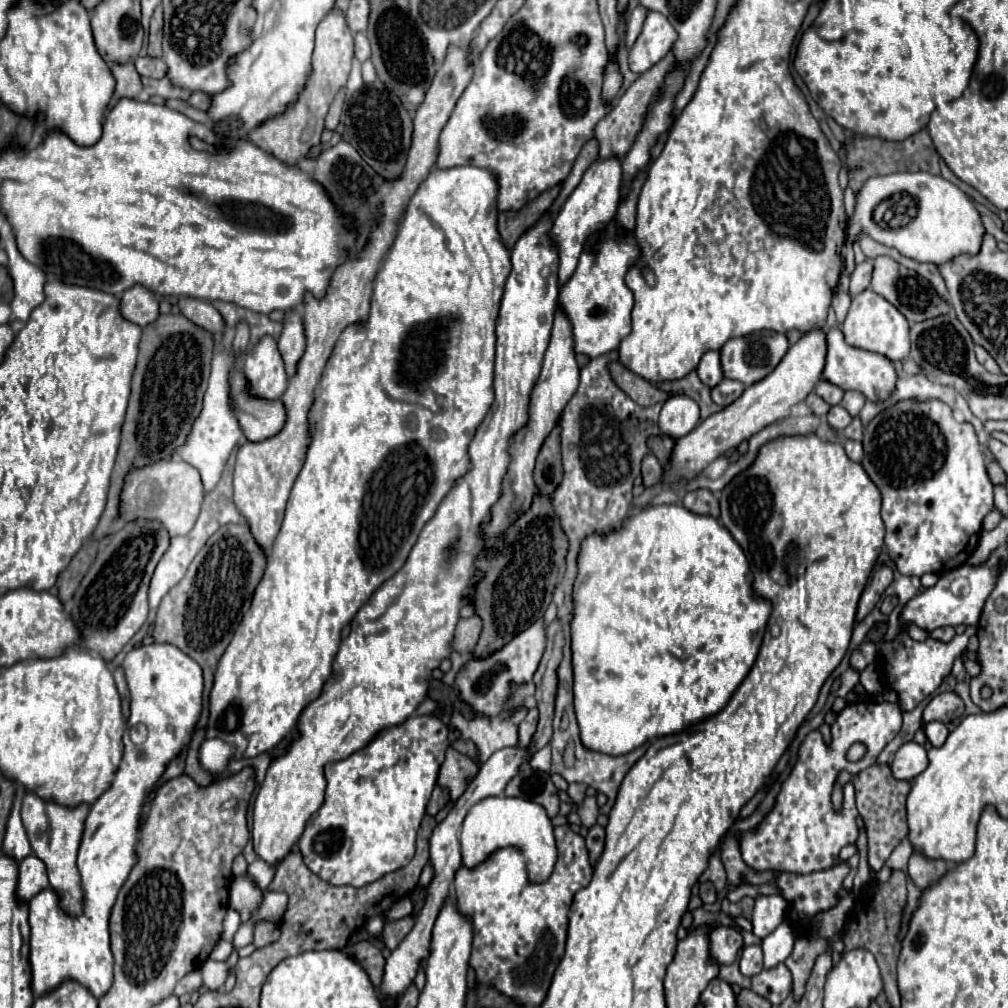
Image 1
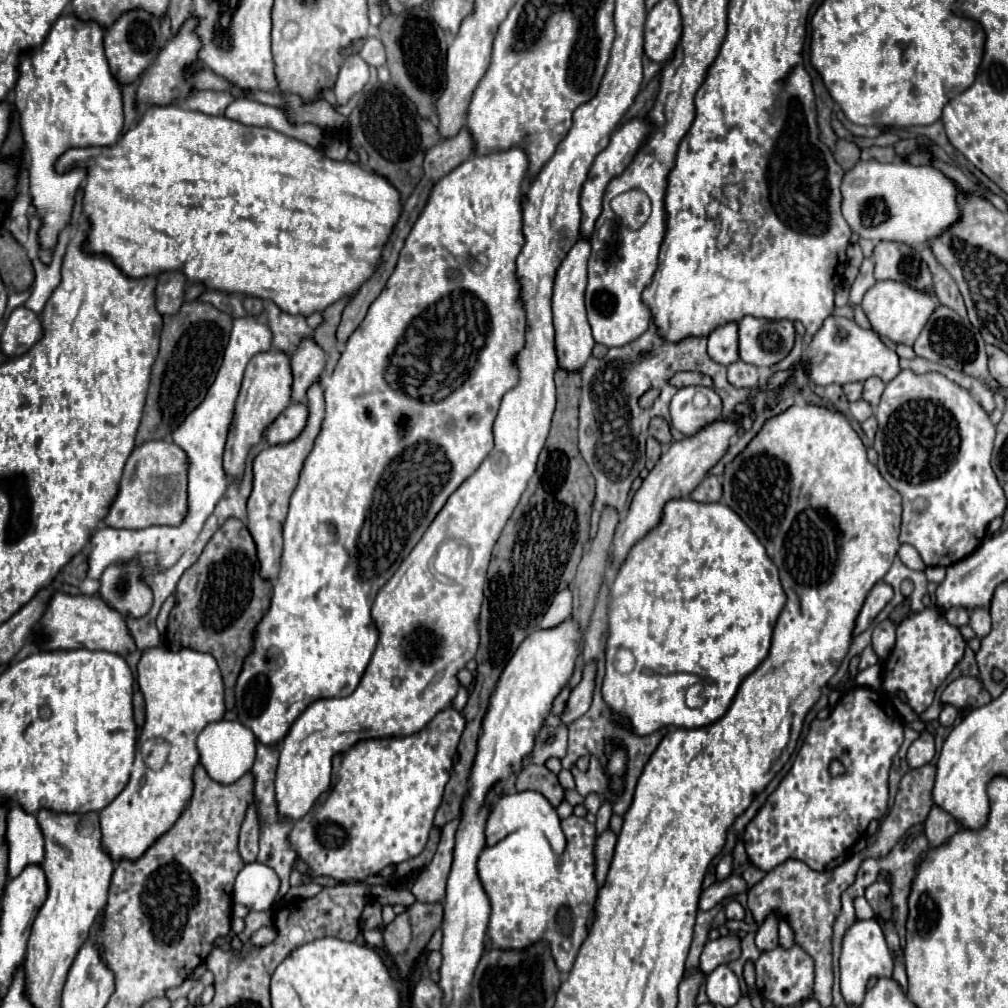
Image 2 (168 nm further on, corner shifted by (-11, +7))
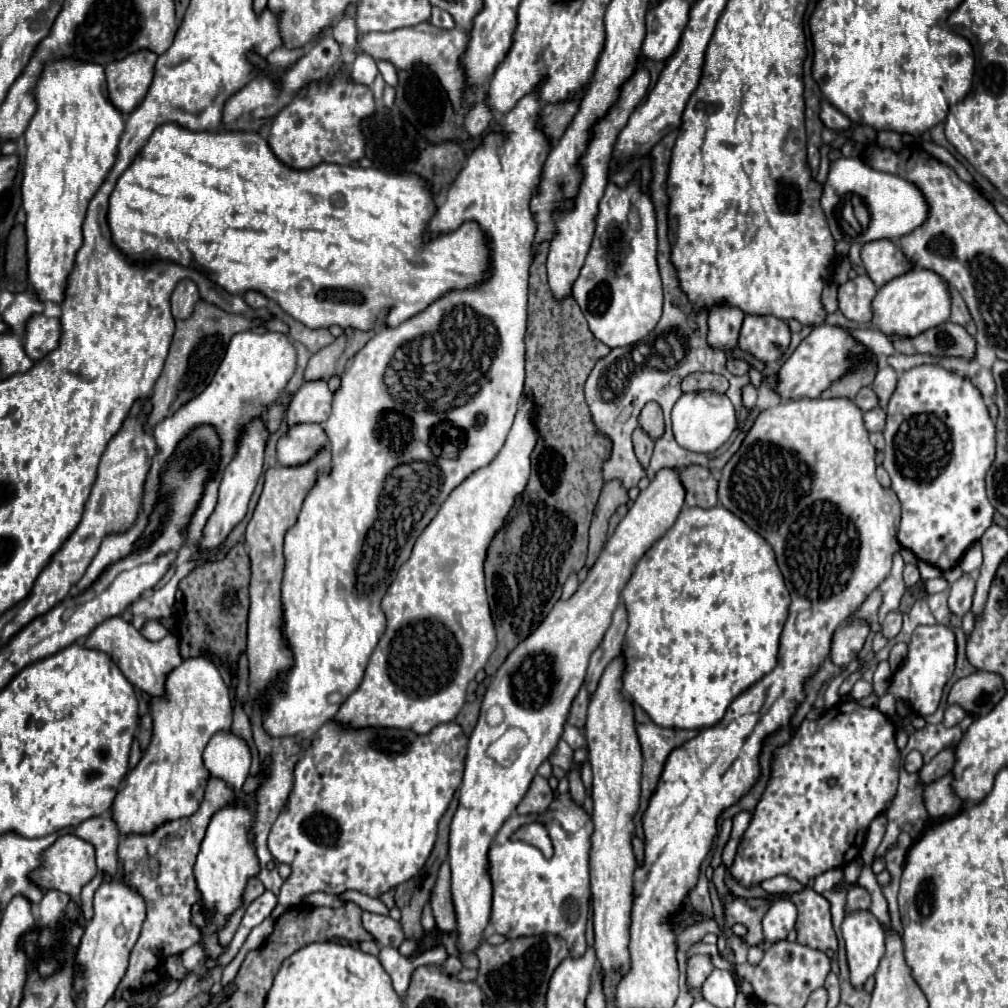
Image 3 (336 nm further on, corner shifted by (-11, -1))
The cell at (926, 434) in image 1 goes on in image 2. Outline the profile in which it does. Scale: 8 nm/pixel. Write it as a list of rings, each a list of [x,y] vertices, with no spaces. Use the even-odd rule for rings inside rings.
[[[908,369],[900,371],[884,389],[882,401],[876,407],[876,419],[878,419],[878,433],[876,433],[876,441],[874,441],[874,449],[878,453],[878,471],[880,475],[902,495],[902,531],[900,531],[900,543],[908,543],[912,547],[916,547],[916,551],[920,553],[924,565],[942,565],[948,567],[964,557],[968,557],[970,553],[974,553],[986,533],[986,527],[992,519],[1000,517],[1006,509],[1006,497],[1004,491],[1000,487],[1000,483],[996,481],[996,475],[990,467],[990,453],[992,453],[992,445],[994,445],[994,425],[988,417],[988,413],[982,409],[982,405],[966,391],[960,389],[960,385],[956,385],[954,381],[948,381],[948,377],[944,377],[942,373],[912,373]]]

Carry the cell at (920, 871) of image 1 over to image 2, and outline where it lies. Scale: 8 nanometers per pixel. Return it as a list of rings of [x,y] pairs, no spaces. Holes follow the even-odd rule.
[[[934,805],[924,821],[924,827],[926,827],[926,837],[930,841],[930,847],[938,847],[958,831],[958,821],[950,813]]]

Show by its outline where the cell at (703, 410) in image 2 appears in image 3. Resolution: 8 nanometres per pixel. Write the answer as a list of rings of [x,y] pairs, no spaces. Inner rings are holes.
[[[698,391],[698,393],[684,393],[674,409],[672,409],[672,429],[676,441],[688,449],[698,453],[712,453],[720,445],[728,441],[736,427],[736,415],[730,399],[716,391]]]

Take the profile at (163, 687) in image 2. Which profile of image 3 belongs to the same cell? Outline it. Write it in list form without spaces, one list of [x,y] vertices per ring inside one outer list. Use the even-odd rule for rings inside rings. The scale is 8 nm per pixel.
[[[206,657],[186,659],[182,665],[172,669],[164,681],[164,695],[150,699],[150,713],[154,721],[150,745],[144,751],[140,763],[126,775],[126,783],[112,803],[112,819],[122,835],[150,835],[168,821],[190,817],[198,809],[204,797],[206,781],[210,777],[208,769],[202,763],[202,751],[214,733],[228,731],[232,725],[232,705],[228,687],[220,675],[220,669]]]

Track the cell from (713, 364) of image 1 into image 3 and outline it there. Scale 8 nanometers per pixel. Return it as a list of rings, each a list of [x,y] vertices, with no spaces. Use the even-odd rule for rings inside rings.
[[[716,307],[708,315],[708,345],[718,351],[732,351],[738,347],[738,333],[744,313],[736,307]]]

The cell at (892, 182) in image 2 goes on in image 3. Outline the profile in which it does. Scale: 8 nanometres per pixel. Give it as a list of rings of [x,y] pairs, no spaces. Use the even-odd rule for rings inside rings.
[[[840,157],[830,163],[830,173],[824,183],[822,209],[836,241],[864,245],[880,239],[900,241],[904,235],[910,235],[926,223],[930,205],[914,183],[892,173],[876,171],[862,159]]]

